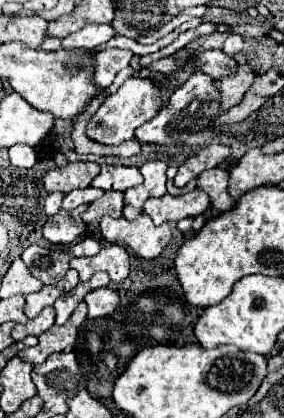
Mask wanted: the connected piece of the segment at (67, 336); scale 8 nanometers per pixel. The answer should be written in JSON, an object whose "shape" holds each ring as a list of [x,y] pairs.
{"shape":[[[81,302],[75,312],[71,314],[71,318],[67,320],[67,324],[63,326],[53,326],[49,332],[43,332],[39,336],[39,342],[37,346],[31,346],[31,348],[23,348],[19,352],[19,358],[37,366],[41,362],[45,362],[51,354],[55,352],[67,352],[73,348],[75,344],[75,338],[77,338],[77,328],[81,326],[81,322],[85,320],[87,316],[87,304]]]}

